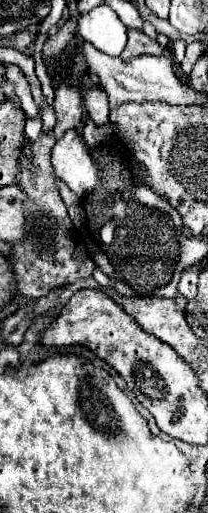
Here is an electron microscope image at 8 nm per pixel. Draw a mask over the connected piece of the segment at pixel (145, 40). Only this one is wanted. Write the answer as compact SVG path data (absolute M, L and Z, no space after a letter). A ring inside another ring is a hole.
M131 28L127 30L127 34L129 34L127 46L121 52L123 60L129 60L129 58L139 56L139 54L153 54L153 56L169 56L169 58L173 58L169 48L163 48L159 42L151 40L147 34L143 34L139 30L131 30Z

